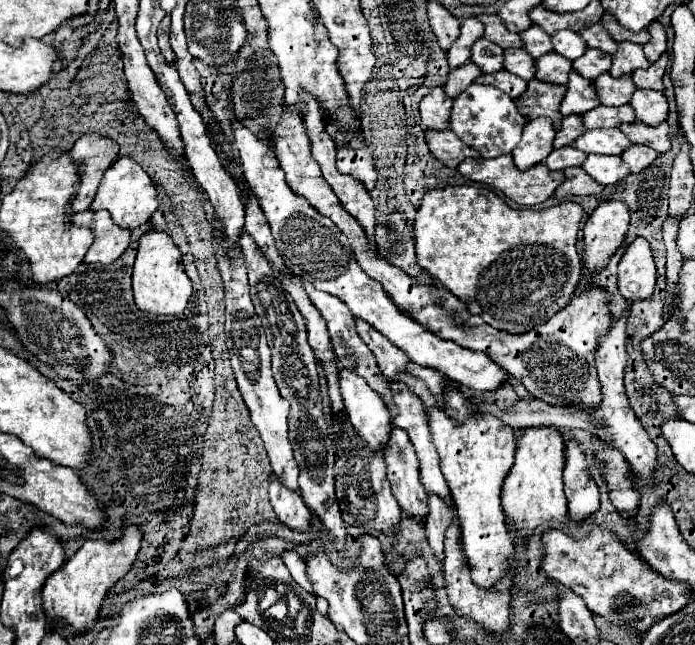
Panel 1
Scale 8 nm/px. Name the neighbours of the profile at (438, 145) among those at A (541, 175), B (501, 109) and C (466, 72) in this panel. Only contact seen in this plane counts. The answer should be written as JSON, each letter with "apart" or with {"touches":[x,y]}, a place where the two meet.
{"A":{"touches":[467,158]},"B":{"touches":[464,142]},"C":"apart"}

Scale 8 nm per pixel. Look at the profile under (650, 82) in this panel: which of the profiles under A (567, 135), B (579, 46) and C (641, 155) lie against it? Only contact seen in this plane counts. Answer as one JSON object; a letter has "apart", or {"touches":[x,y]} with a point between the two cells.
{"A":"apart","B":"apart","C":"apart"}

